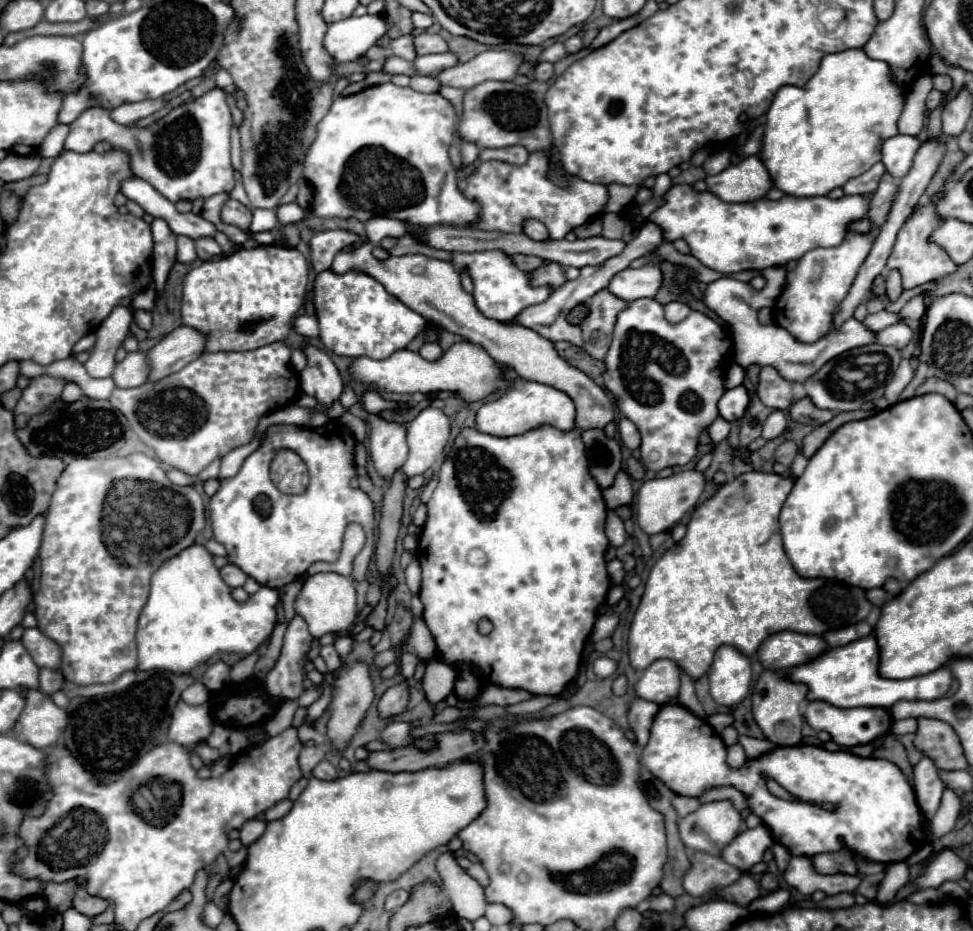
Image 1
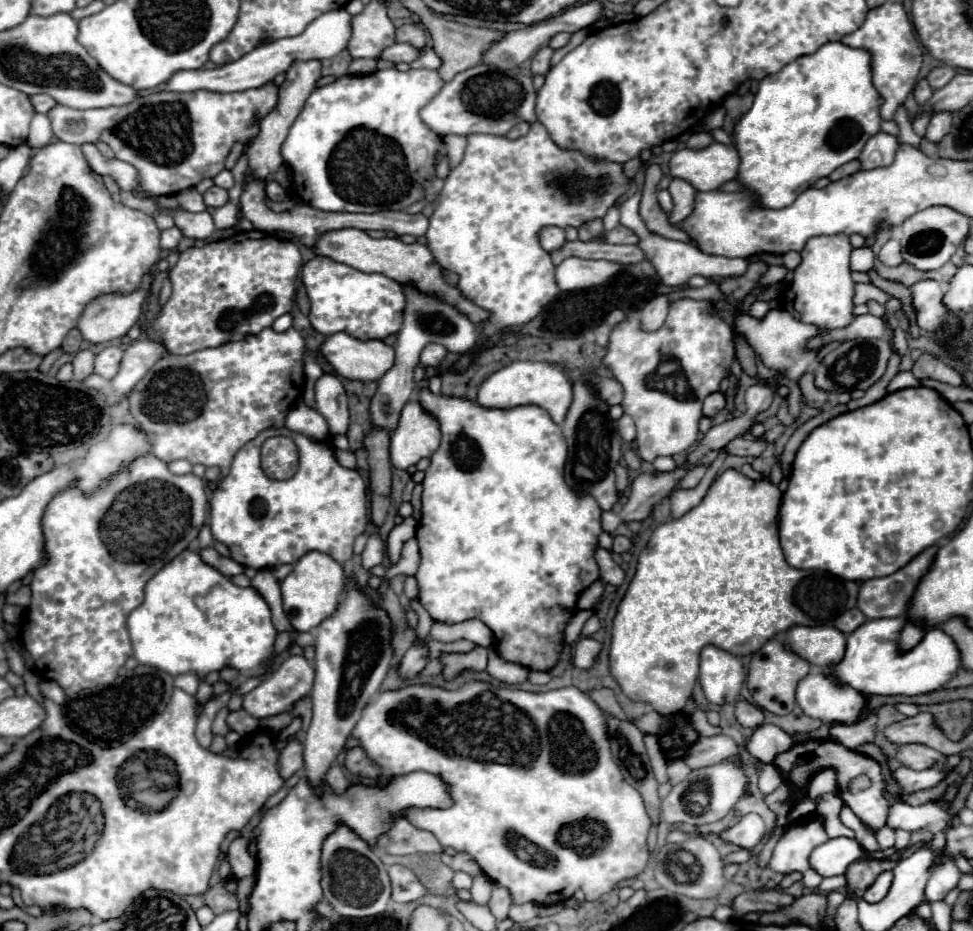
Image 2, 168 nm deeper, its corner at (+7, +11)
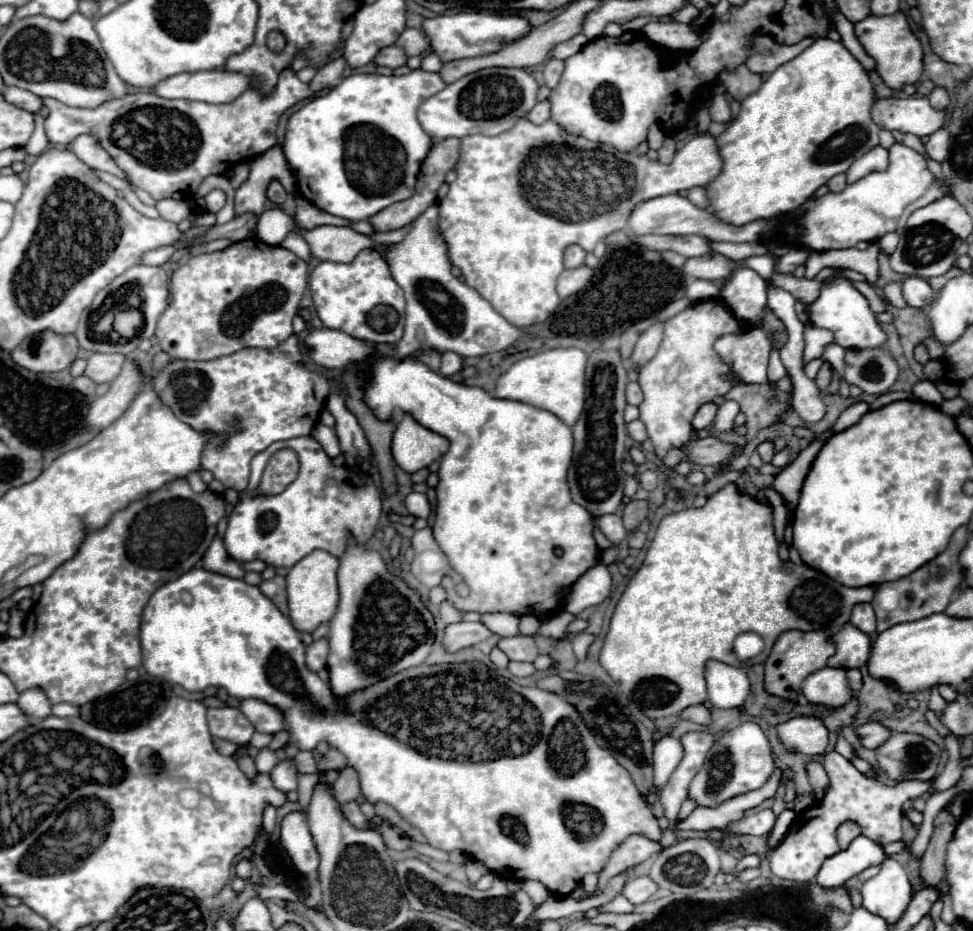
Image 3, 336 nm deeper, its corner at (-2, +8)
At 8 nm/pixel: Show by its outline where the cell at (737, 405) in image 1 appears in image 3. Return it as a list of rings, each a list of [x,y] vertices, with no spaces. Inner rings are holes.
[[[709,402],[709,404],[703,404],[703,406],[699,408],[699,412],[695,414],[693,428],[695,428],[695,430],[709,428],[709,426],[713,424],[713,420],[715,420],[715,414],[717,414],[717,410],[719,410],[719,406],[715,406],[713,402]]]

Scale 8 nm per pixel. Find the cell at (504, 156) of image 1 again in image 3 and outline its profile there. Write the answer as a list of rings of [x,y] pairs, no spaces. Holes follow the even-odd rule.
[[[539,102],[529,114],[527,114],[527,120],[533,122],[533,124],[543,124],[549,120],[549,102]]]

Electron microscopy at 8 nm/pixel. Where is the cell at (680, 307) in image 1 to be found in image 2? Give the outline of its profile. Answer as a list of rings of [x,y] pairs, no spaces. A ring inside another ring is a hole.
[[[658,295],[652,301],[648,301],[642,309],[640,309],[640,325],[646,331],[656,331],[664,325],[666,315],[668,315],[668,297],[666,295]]]

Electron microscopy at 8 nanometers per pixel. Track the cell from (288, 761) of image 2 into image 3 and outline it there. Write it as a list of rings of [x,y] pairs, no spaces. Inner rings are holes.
[[[283,760],[281,764],[277,764],[273,770],[271,770],[271,780],[273,784],[283,790],[283,792],[291,792],[291,790],[297,790],[297,766],[295,766],[295,760]]]

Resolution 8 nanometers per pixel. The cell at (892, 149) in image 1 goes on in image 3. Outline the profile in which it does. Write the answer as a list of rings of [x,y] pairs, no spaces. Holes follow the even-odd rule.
[[[875,146],[859,160],[855,160],[855,164],[851,164],[851,168],[847,170],[847,182],[855,182],[871,172],[887,170],[887,166],[889,166],[889,150],[883,146]]]

